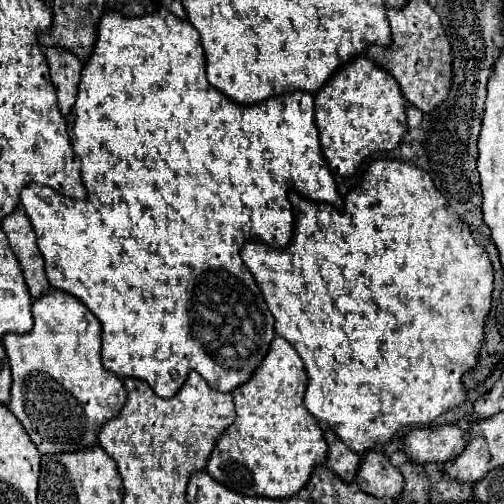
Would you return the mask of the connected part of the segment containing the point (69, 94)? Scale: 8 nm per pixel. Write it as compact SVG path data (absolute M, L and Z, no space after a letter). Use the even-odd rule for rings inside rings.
M47 47L45 57L51 69L51 81L57 91L57 105L63 115L67 115L75 103L77 85L81 79L81 63L75 55L69 51L63 51L61 47Z

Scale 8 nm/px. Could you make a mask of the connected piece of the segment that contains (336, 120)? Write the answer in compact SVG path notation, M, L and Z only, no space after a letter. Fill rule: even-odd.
M357 55L341 65L315 93L315 123L319 129L321 151L331 171L351 177L373 153L395 149L401 135L407 131L407 105L409 103L403 99L393 75L365 55Z

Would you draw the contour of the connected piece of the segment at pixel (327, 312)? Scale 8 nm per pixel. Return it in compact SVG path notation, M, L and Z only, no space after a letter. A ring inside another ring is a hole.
M373 159L359 185L355 185L343 197L343 211L329 203L309 201L297 191L289 191L289 201L295 215L295 231L291 243L283 249L275 249L267 247L267 243L263 245L263 241L251 239L243 245L241 259L253 273L267 307L275 317L275 333L287 339L305 363L305 371L309 377L305 389L305 407L309 409L309 413L323 425L331 427L339 435L339 439L343 439L343 443L351 447L351 451L363 455L363 451L371 449L375 443L387 443L401 427L431 423L437 415L463 403L465 389L461 377L465 371L475 367L479 347L483 345L483 321L487 317L487 311L491 309L493 265L487 251L473 239L469 227L459 221L445 197L437 191L433 179L409 163L397 159Z

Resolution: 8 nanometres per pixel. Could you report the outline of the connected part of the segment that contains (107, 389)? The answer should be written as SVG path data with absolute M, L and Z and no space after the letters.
M53 287L33 301L33 321L35 325L29 333L7 333L3 337L13 373L9 409L21 421L41 453L79 451L95 445L99 427L115 417L127 399L123 381L101 363L101 323L87 311L83 301Z

